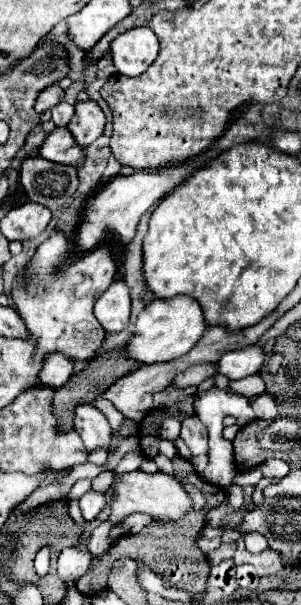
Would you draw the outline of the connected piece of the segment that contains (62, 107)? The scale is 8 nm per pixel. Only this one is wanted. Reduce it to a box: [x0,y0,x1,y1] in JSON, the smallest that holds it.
[51,102,73,126]

